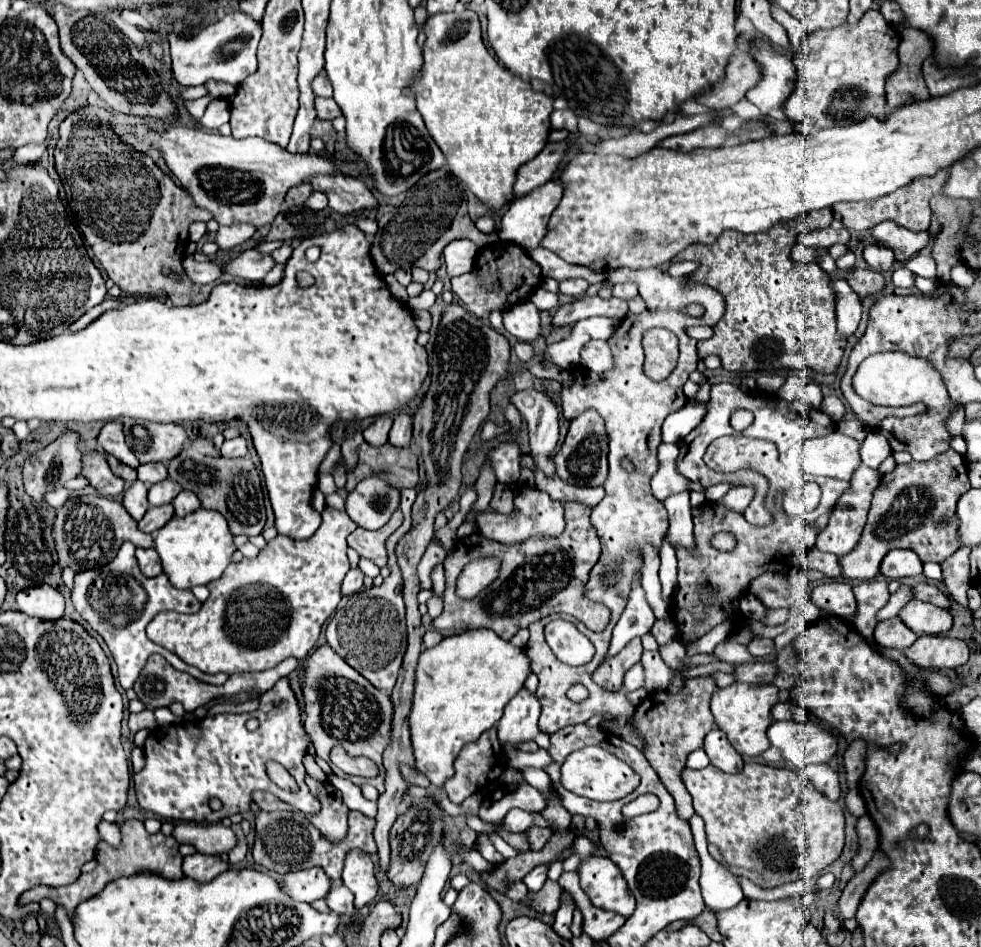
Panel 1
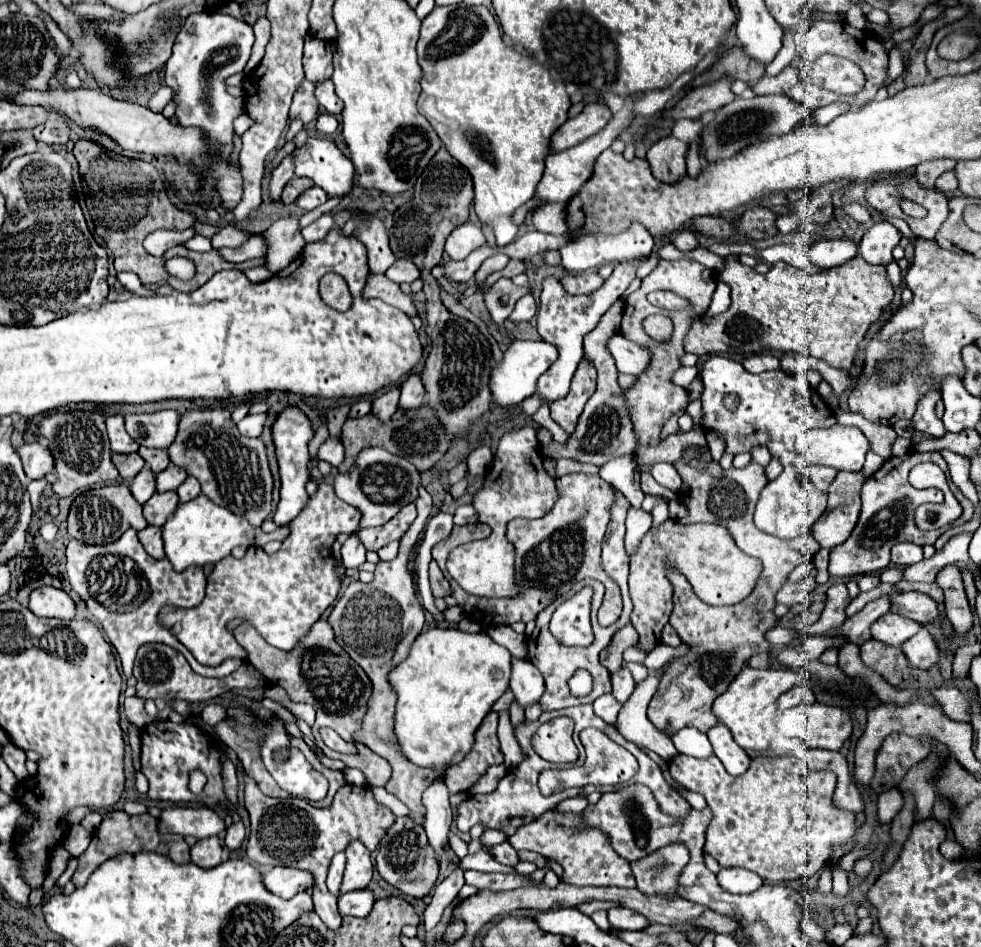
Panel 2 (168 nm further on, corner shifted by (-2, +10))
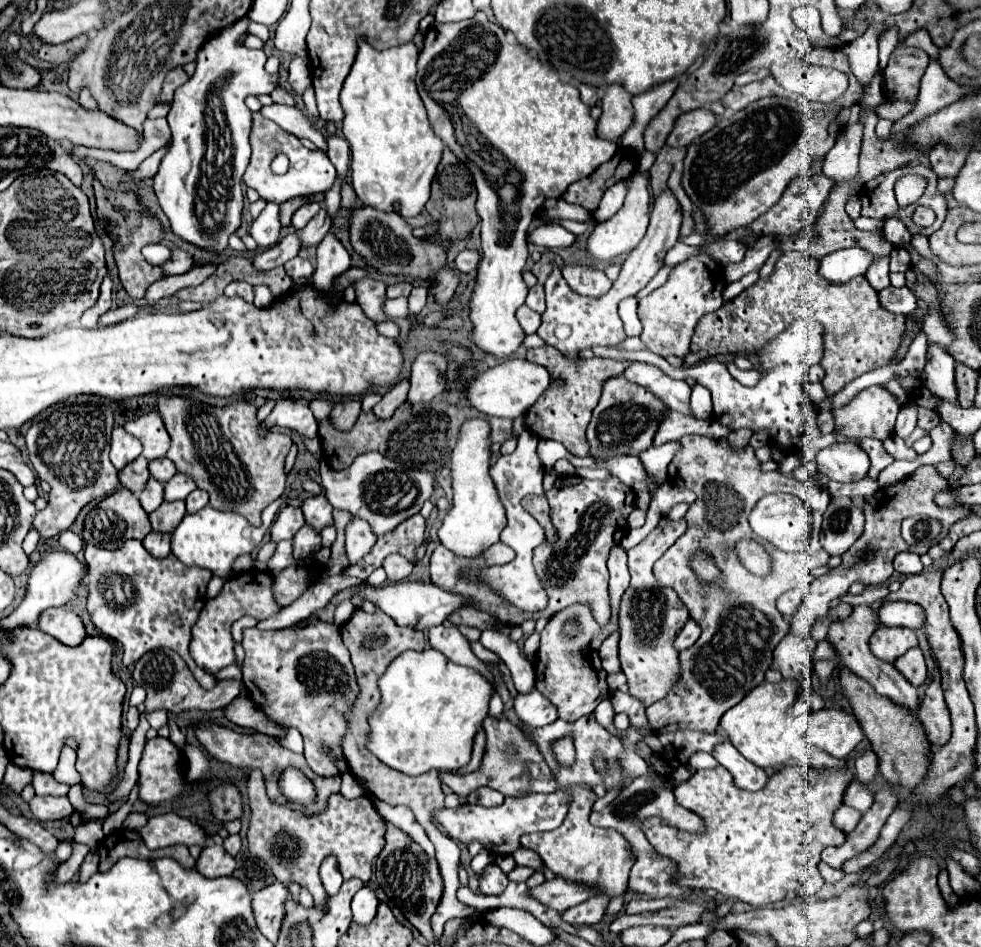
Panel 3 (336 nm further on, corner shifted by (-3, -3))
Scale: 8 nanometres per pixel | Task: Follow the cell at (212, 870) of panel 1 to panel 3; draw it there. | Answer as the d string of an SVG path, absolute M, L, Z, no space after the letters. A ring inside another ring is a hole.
M207 846L203 848L197 860L197 872L205 878L217 876L231 876L235 870L235 860L223 846Z

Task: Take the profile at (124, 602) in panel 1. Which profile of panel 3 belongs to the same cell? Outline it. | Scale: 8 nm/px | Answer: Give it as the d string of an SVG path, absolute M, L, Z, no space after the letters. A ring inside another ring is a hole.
M127 540L119 550L103 550L97 546L85 546L85 568L89 570L87 578L87 612L91 616L91 622L97 626L97 630L115 640L123 646L123 664L129 668L133 666L145 652L155 648L171 648L175 650L193 672L195 680L203 688L213 688L217 684L217 678L213 674L207 674L201 670L193 658L187 652L187 644L191 640L191 628L199 618L201 608L207 602L207 584L211 580L211 572L205 568L187 568L177 558L153 558L139 540Z

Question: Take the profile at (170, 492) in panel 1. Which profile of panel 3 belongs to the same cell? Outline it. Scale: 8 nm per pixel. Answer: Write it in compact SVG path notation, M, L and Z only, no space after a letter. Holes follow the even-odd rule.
M175 474L167 484L165 484L165 500L173 502L173 500L185 500L189 492L193 492L197 486L195 482L185 476L185 474Z

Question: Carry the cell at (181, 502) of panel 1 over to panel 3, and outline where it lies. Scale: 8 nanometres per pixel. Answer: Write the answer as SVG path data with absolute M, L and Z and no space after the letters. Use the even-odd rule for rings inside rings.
M193 490L193 492L185 498L185 504L187 504L187 512L189 512L189 514L201 510L207 502L209 502L209 496L207 496L205 490Z

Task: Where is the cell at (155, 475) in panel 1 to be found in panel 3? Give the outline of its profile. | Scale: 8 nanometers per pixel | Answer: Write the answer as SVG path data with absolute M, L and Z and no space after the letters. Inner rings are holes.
M157 458L157 460L149 462L149 472L151 472L151 478L165 484L167 480L171 480L177 474L177 468L169 458Z

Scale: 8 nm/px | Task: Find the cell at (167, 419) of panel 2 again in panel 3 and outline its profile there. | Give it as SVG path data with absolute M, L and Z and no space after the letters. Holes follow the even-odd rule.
M145 412L143 416L127 422L125 430L143 444L143 456L147 460L163 458L171 446L165 422L157 412Z

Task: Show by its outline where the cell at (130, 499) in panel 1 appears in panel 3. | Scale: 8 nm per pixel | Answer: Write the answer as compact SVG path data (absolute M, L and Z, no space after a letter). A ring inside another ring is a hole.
M149 478L143 492L139 494L139 502L147 514L157 510L163 504L163 484L157 482L155 478Z

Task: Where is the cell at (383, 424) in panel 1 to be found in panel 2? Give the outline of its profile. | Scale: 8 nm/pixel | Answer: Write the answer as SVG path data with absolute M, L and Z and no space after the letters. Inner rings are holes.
M400 387L388 389L384 395L380 395L372 401L372 413L376 413L376 417L380 417L380 421L390 421L392 413L396 413L396 409L398 409L398 397L400 397Z

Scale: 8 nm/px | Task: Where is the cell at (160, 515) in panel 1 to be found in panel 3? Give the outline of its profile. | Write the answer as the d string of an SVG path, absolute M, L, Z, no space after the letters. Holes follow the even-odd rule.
M163 502L157 510L153 510L149 514L151 526L155 532L173 532L177 528L177 524L183 520L185 516L185 502Z

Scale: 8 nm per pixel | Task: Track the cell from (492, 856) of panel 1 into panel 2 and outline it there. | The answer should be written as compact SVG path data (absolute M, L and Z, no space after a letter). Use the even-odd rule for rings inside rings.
M504 841L504 843L500 843L500 845L494 845L494 847L490 847L490 849L492 849L492 853L494 853L494 859L496 859L498 863L506 865L506 867L516 867L516 863L520 861L516 849L514 849L508 841Z

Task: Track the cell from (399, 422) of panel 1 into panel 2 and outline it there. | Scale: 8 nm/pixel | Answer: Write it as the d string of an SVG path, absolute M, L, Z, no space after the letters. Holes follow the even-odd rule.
M412 373L410 377L406 377L406 381L402 383L400 389L402 389L402 395L400 395L400 407L402 409L412 409L412 407L424 403L426 389L424 389L420 373Z

